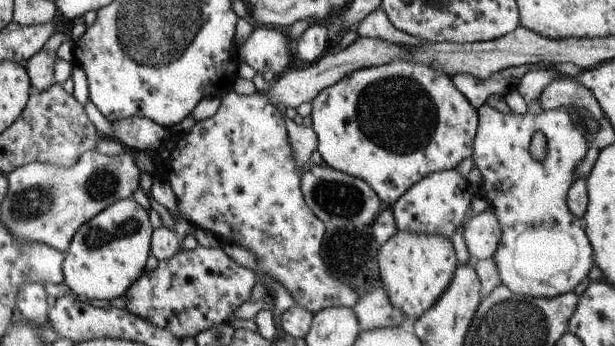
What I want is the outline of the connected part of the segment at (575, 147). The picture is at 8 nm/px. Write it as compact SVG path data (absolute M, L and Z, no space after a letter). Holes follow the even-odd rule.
M484 103L477 109L477 128L472 144L472 161L480 172L482 189L478 195L490 208L500 226L499 244L494 250L494 260L501 283L512 293L533 298L551 298L563 293L579 290L594 267L593 251L582 228L581 220L574 217L567 208L566 197L574 181L573 169L584 153L586 141L582 132L575 129L575 121L569 110L544 109L540 114L503 114L493 106ZM534 133L542 133L546 143L543 161L535 161L528 154L528 144Z

